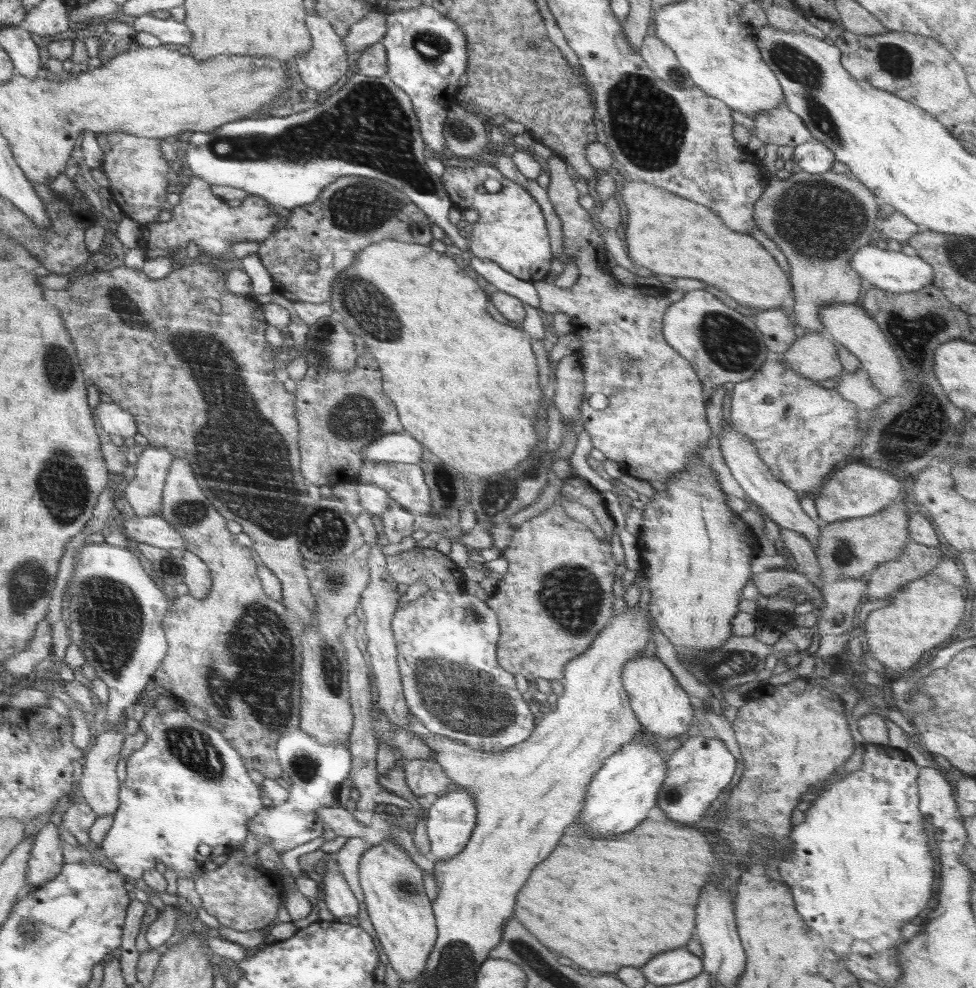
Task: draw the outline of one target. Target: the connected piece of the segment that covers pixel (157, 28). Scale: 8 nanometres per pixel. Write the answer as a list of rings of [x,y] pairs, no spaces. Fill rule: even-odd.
[[[148,13],[130,19],[129,23],[137,33],[149,32],[158,38],[162,45],[170,48],[184,48],[192,40],[190,29],[183,22],[176,22],[172,17],[168,20],[159,20]]]

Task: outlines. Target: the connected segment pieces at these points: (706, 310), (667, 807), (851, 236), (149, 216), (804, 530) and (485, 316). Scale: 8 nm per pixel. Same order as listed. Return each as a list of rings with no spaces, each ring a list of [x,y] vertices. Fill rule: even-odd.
[[[706,289],[693,290],[686,292],[680,300],[671,303],[665,310],[662,334],[667,343],[692,365],[694,372],[700,379],[702,392],[706,400],[709,400],[720,386],[729,387],[752,378],[766,362],[769,350],[755,322],[754,314],[741,314],[737,309],[732,309],[726,303],[722,303]]]
[[[694,732],[689,740],[669,756],[666,762],[666,780],[658,791],[656,806],[664,812],[666,818],[680,825],[702,820],[707,808],[730,784],[736,770],[736,759],[722,740],[704,738]]]
[[[800,170],[786,180],[769,179],[762,196],[755,202],[753,211],[759,230],[776,244],[791,266],[791,286],[796,302],[793,312],[800,332],[823,330],[819,310],[824,305],[856,304],[863,278],[850,266],[850,260],[859,248],[869,245],[870,234],[875,234],[874,228],[877,228],[879,211],[876,196],[866,186],[852,174],[837,174],[832,170],[810,174]]]
[[[95,133],[95,137],[104,153],[100,169],[110,181],[111,201],[118,205],[124,216],[137,220],[143,227],[158,222],[158,214],[160,214],[160,210],[164,210],[162,204],[167,200],[166,184],[168,184],[168,178],[166,178],[168,162],[164,160],[165,154],[161,151],[161,139],[115,133]]]
[[[731,423],[726,429],[722,427],[721,434],[720,448],[722,455],[726,460],[726,465],[732,471],[732,475],[744,491],[746,499],[759,511],[767,514],[780,528],[791,529],[805,535],[813,550],[816,550],[819,545],[818,533],[820,533],[819,526],[821,523],[815,522],[804,513],[794,491],[772,478],[772,473],[768,471],[766,464],[762,462],[762,459],[758,458],[758,450],[744,438],[744,434],[734,430]]]
[[[384,239],[382,242],[362,249],[354,263],[337,274],[329,300],[333,312],[342,318],[341,322],[347,330],[353,335],[356,334],[368,346],[370,354],[376,358],[380,372],[382,372],[384,394],[394,402],[404,430],[408,430],[420,444],[424,444],[424,447],[428,448],[428,451],[442,460],[444,464],[448,464],[450,468],[475,480],[504,474],[504,472],[516,468],[522,460],[530,456],[532,447],[541,442],[536,435],[535,428],[538,420],[542,418],[543,410],[540,409],[540,400],[544,394],[538,385],[538,367],[536,367],[536,357],[530,345],[531,336],[516,327],[496,322],[487,310],[488,301],[489,298],[476,279],[467,275],[449,256],[434,251],[430,245],[408,244],[394,239]],[[388,328],[400,330],[400,334],[396,338],[388,340],[388,332],[390,332]]]

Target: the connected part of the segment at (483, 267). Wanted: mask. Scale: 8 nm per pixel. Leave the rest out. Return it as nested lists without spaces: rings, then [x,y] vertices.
[[[472,257],[471,265],[482,278],[498,290],[519,298],[524,304],[539,308],[540,299],[533,283],[516,278],[489,259]]]

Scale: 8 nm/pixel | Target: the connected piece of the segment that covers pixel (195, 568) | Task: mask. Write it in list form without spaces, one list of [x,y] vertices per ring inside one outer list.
[[[184,552],[183,567],[183,583],[188,586],[188,596],[206,598],[212,589],[212,574],[207,563],[196,554]]]

